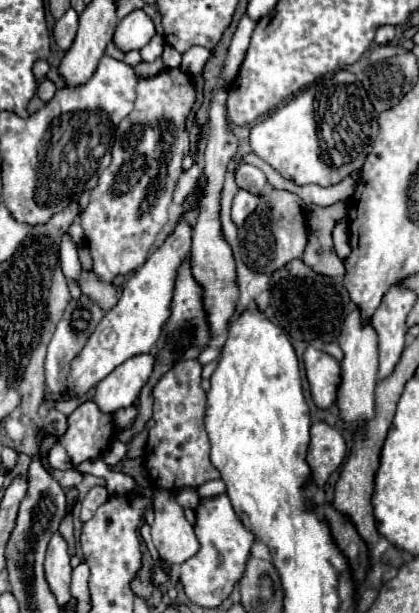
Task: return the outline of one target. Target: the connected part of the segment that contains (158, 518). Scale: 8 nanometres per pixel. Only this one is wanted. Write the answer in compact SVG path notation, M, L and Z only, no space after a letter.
M156 489L154 501L154 523L152 541L160 557L172 565L180 565L200 551L200 541L194 527L186 521L184 509L176 497L166 489Z

